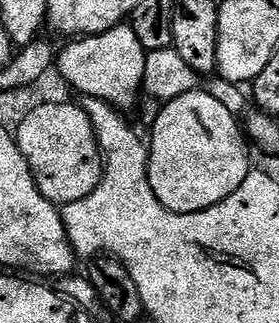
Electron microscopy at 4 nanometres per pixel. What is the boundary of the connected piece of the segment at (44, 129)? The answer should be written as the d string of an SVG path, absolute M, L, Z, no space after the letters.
M39 104L19 124L17 143L29 170L35 179L35 185L47 201L56 206L69 202L81 202L81 198L89 198L103 177L103 153L99 151L99 143L93 130L93 122L87 117L87 111L76 104Z

